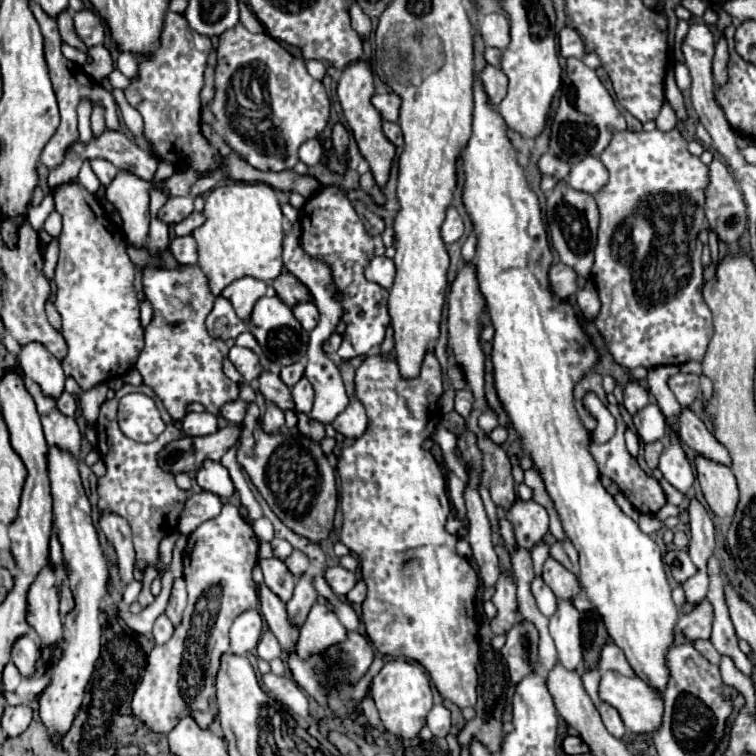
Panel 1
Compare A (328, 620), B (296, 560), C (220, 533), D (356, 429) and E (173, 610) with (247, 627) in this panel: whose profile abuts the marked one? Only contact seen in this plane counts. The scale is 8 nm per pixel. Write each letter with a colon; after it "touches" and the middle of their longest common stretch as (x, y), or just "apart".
A: apart
B: apart
C: touches (233, 621)
D: apart
E: apart

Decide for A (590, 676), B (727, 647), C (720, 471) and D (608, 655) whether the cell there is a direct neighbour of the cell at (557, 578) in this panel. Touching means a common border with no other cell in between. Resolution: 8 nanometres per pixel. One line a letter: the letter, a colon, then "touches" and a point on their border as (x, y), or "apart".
A: apart
B: apart
C: apart
D: apart

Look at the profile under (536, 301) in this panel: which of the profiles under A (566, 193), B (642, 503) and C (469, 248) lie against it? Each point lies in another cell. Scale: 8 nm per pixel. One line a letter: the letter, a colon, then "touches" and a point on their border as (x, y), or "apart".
A: touches (547, 234)
B: touches (593, 459)
C: touches (476, 246)

